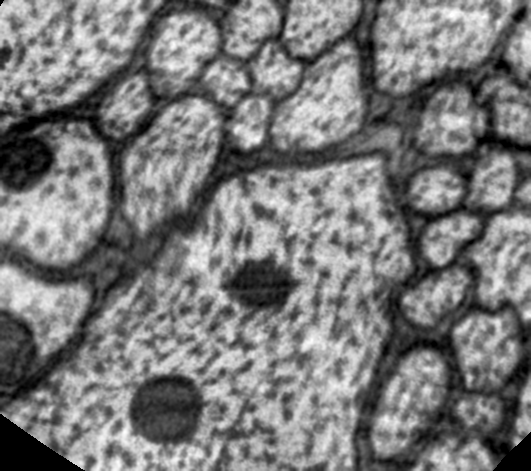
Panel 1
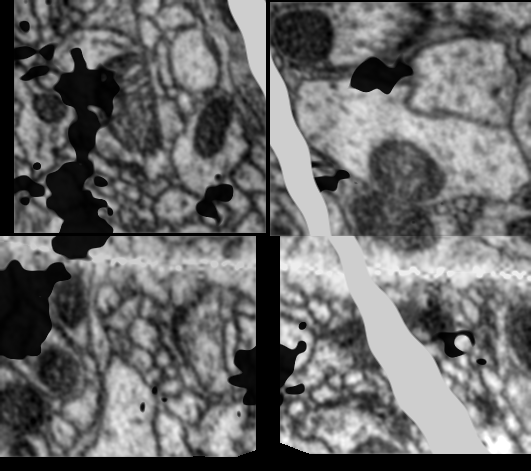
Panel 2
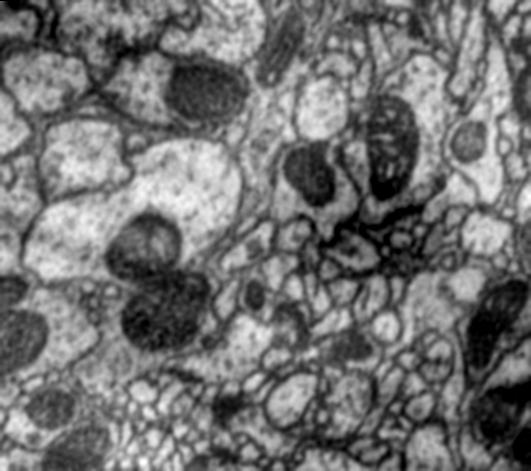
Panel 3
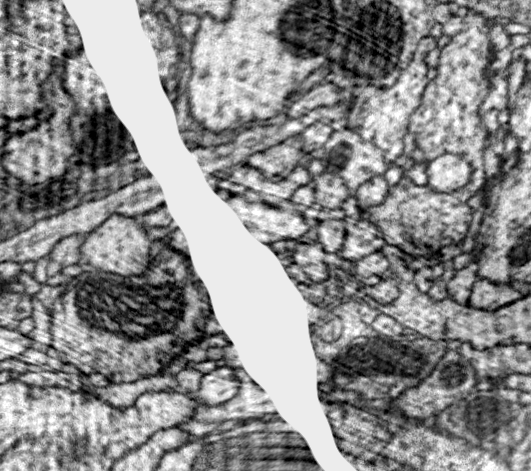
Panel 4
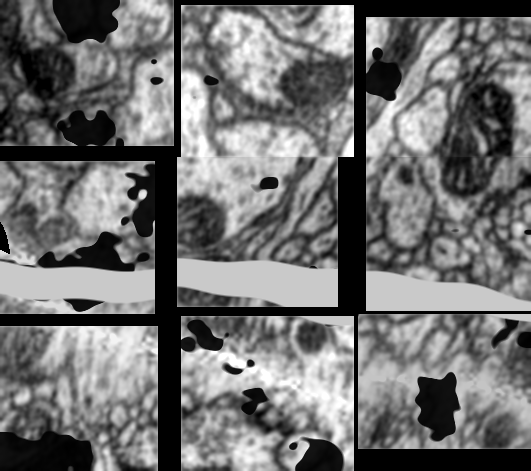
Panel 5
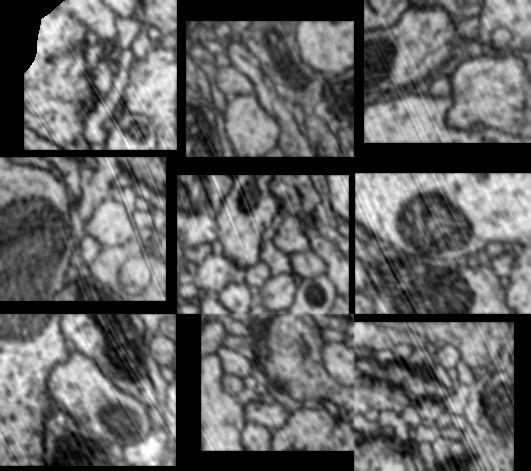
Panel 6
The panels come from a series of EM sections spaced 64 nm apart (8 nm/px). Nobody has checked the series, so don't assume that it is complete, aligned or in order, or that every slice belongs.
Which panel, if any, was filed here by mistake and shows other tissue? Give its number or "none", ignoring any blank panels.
1

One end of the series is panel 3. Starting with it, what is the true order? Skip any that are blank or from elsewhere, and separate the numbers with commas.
3, 2, 6, 5, 4

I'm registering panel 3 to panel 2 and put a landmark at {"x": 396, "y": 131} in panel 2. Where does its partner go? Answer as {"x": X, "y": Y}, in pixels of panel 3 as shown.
{"x": 149, "y": 206}

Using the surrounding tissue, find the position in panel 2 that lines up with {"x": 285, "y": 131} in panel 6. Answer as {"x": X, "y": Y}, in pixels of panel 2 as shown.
{"x": 222, "y": 72}

